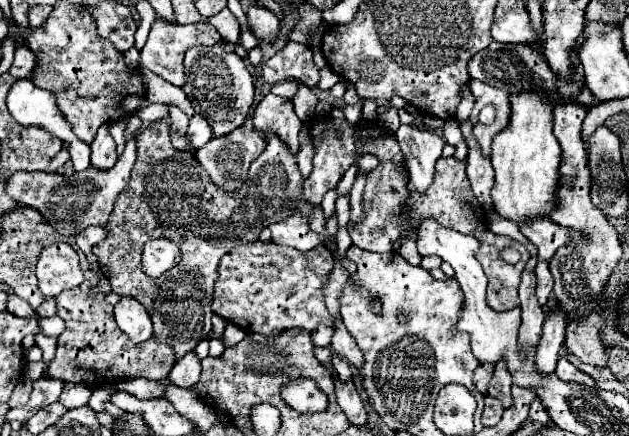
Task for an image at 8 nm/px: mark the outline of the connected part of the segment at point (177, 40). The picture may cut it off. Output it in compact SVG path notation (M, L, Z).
M157 17L153 27L151 27L149 39L147 39L147 43L141 51L141 67L147 67L153 73L161 75L165 81L181 87L185 83L185 79L183 79L183 53L189 47L211 45L211 43L217 43L217 41L219 41L219 33L209 23L199 23L199 31L185 31L185 27L181 27L177 23L169 23L163 17Z

